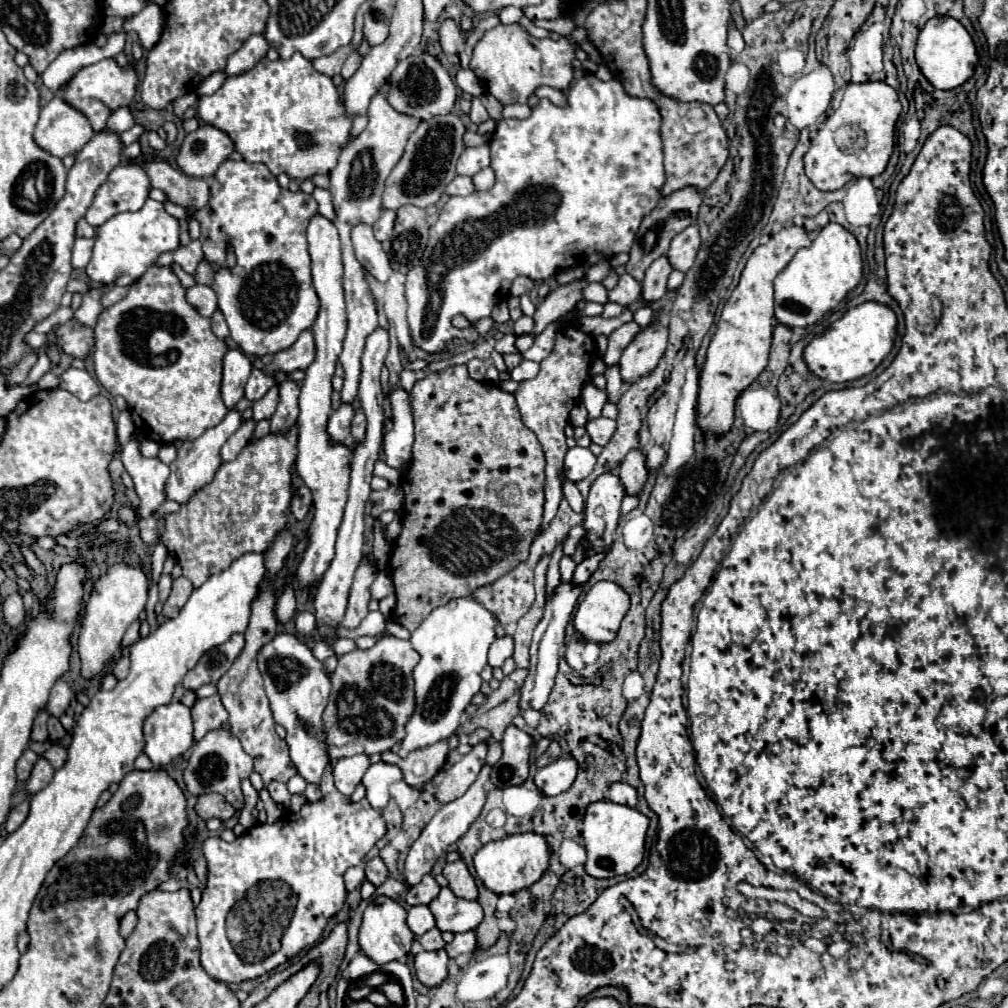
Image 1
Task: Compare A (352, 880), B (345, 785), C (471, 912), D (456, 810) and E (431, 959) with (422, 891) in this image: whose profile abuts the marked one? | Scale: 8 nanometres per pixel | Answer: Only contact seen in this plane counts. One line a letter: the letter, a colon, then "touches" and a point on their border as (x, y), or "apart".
A: apart
B: apart
C: touches (435, 896)
D: touches (420, 880)
E: apart

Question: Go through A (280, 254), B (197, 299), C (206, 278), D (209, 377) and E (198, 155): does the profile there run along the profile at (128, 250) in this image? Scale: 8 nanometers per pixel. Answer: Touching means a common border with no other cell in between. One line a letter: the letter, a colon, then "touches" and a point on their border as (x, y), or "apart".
A: apart
B: apart
C: apart
D: touches (142, 274)
E: apart

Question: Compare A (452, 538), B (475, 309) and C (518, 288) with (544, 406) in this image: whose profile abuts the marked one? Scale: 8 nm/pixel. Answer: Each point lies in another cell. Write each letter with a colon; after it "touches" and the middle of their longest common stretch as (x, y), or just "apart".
A: touches (542, 452)
B: apart
C: apart

